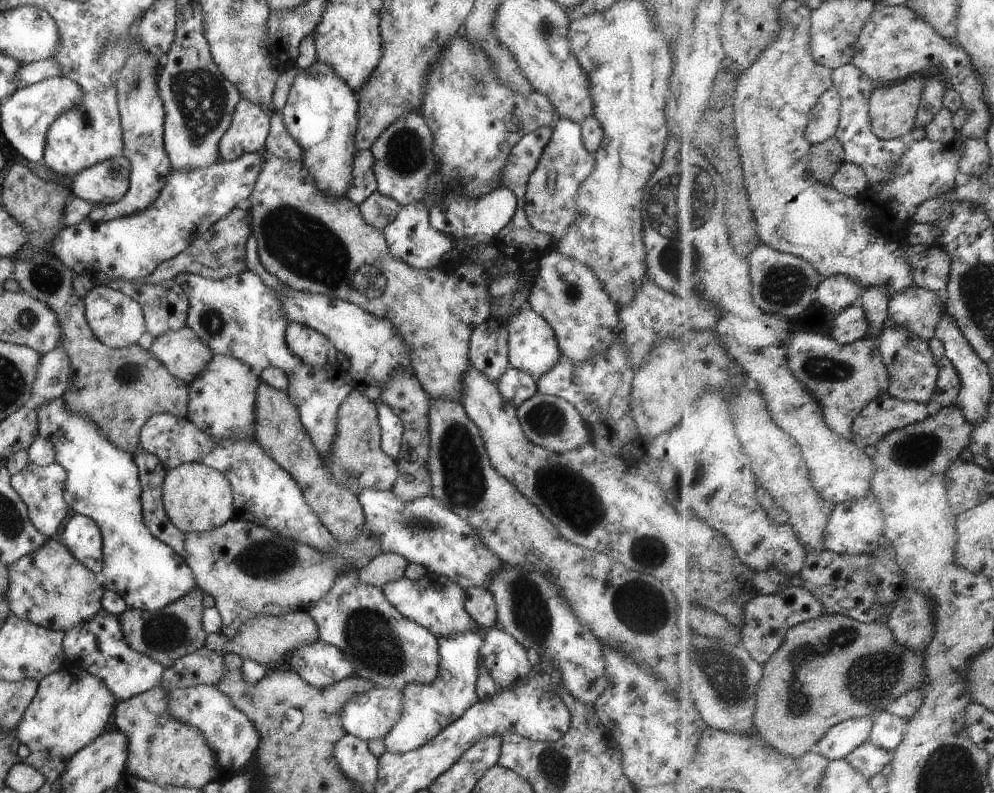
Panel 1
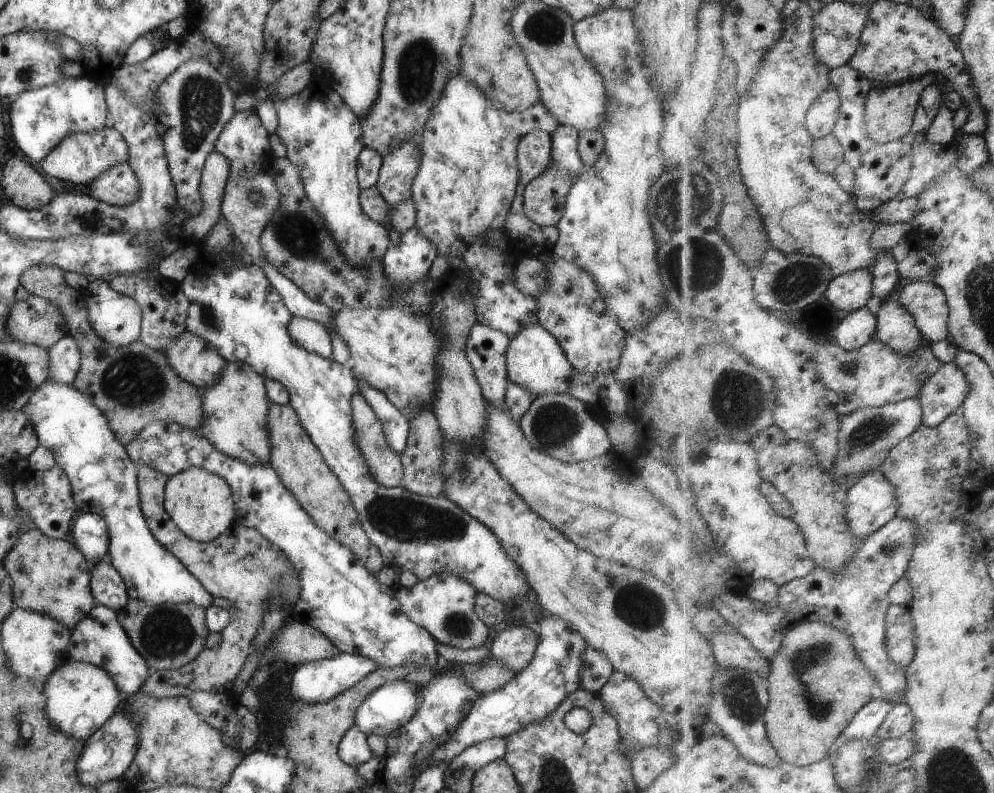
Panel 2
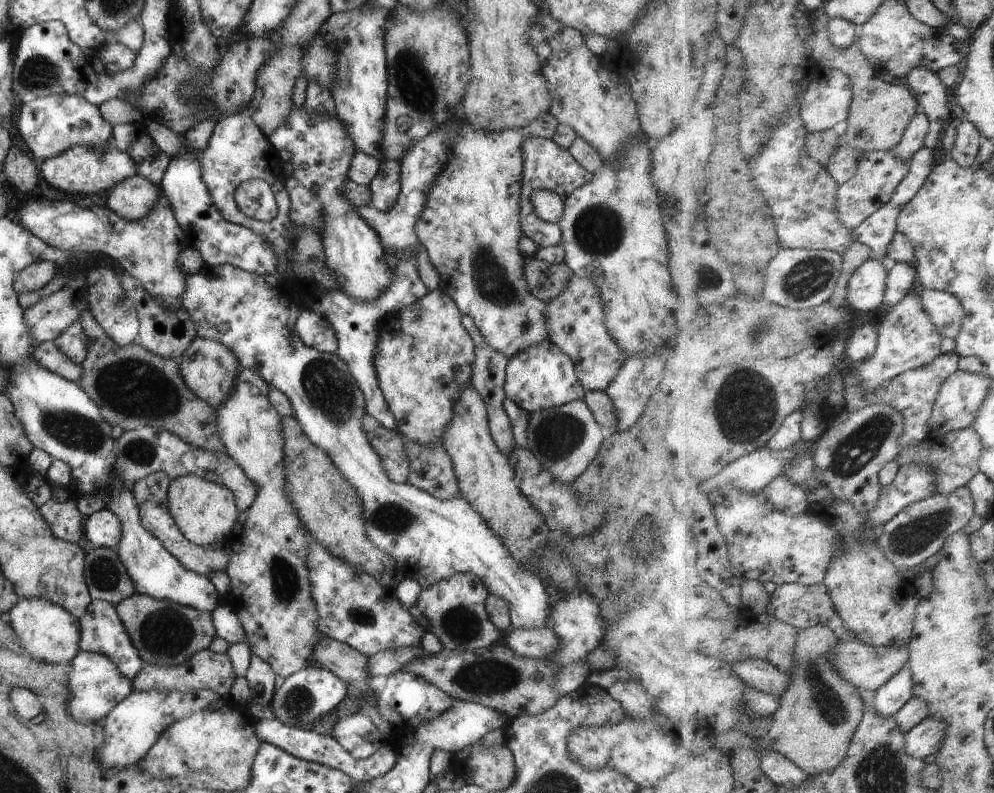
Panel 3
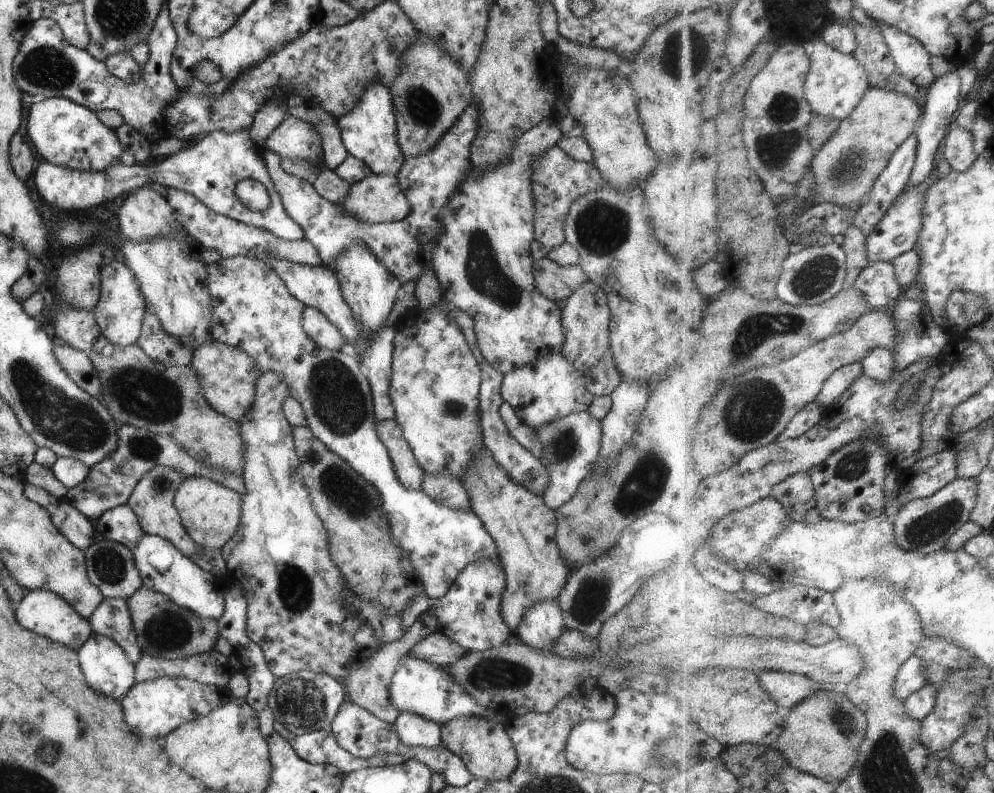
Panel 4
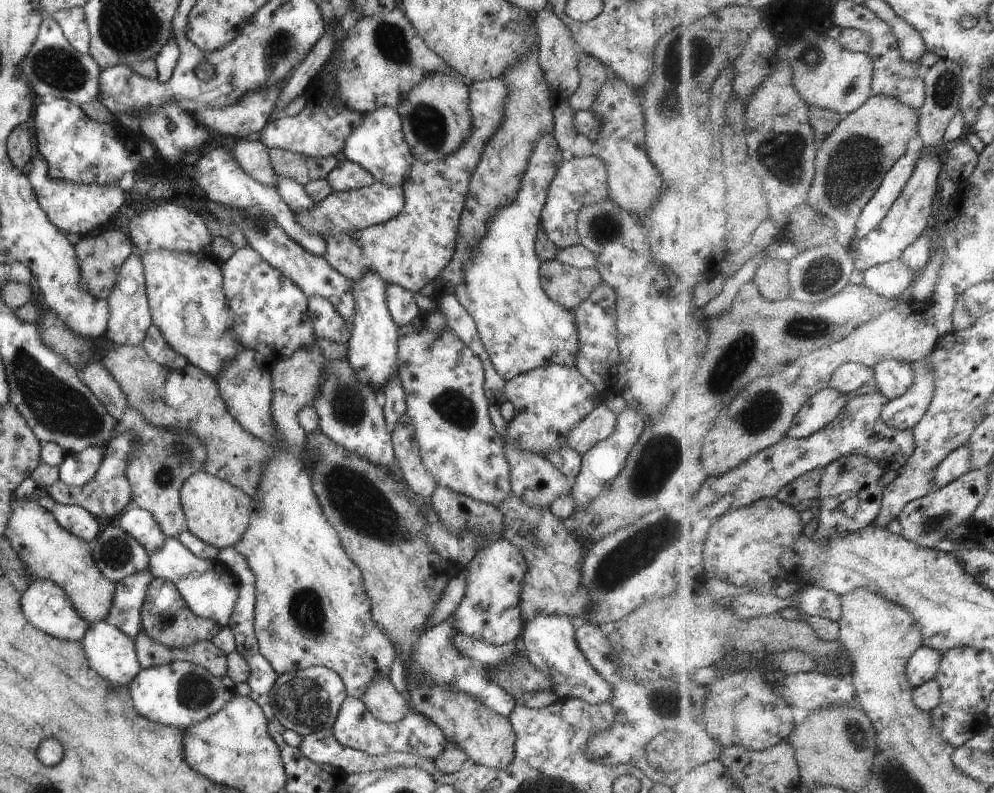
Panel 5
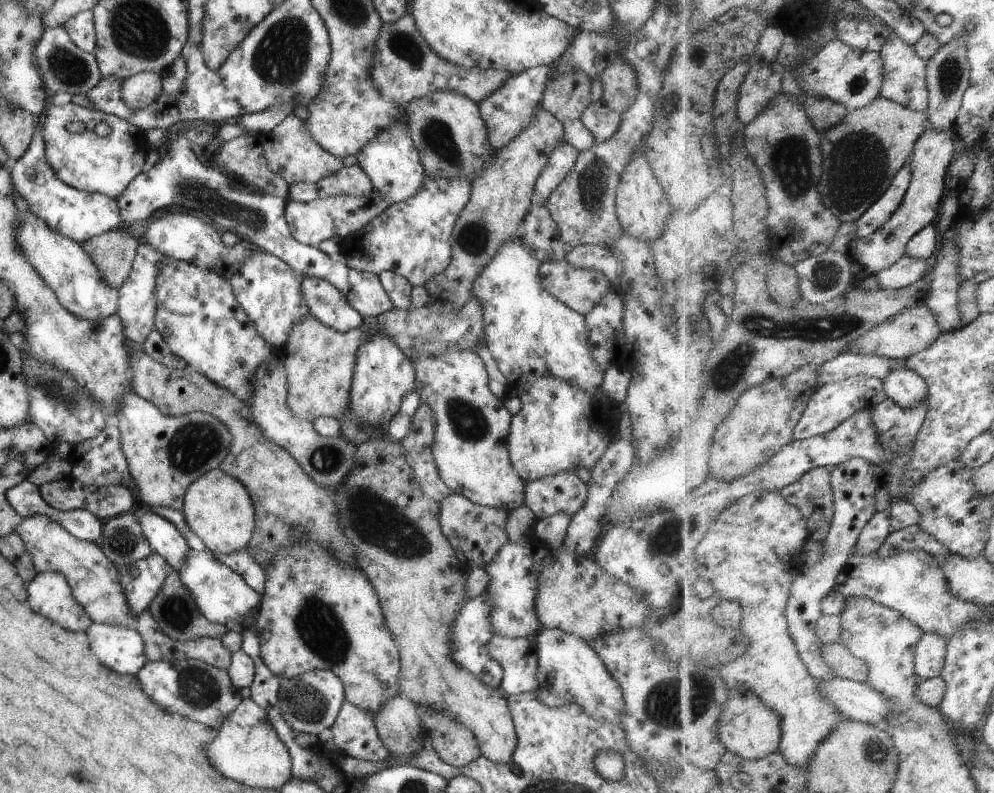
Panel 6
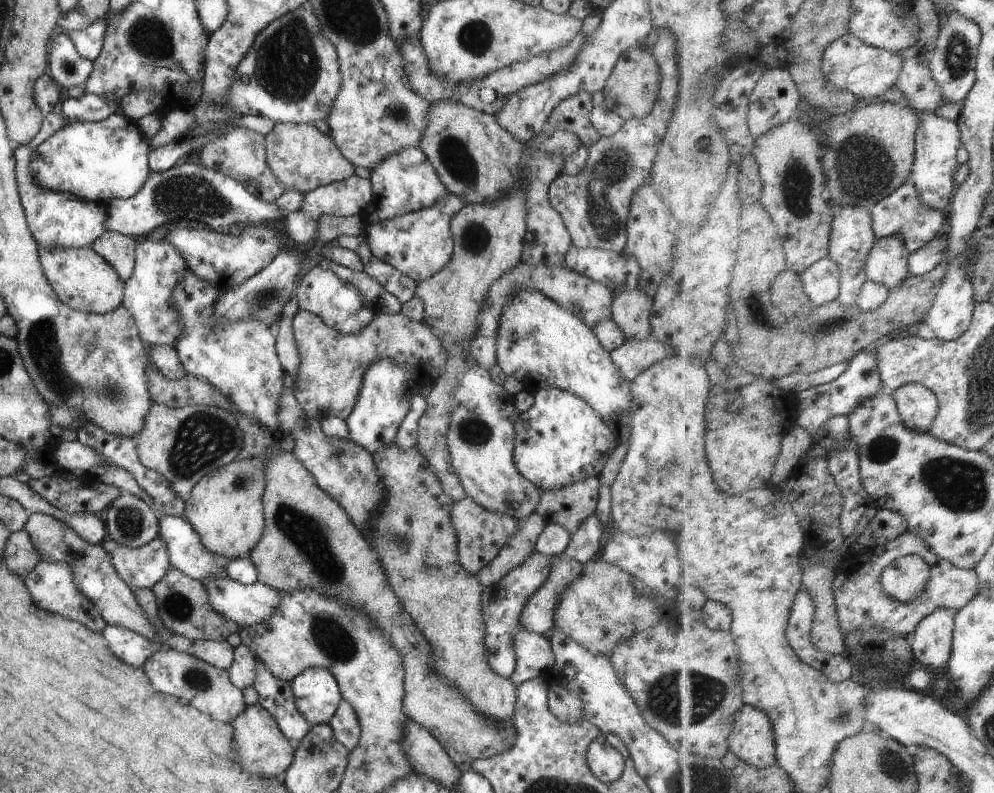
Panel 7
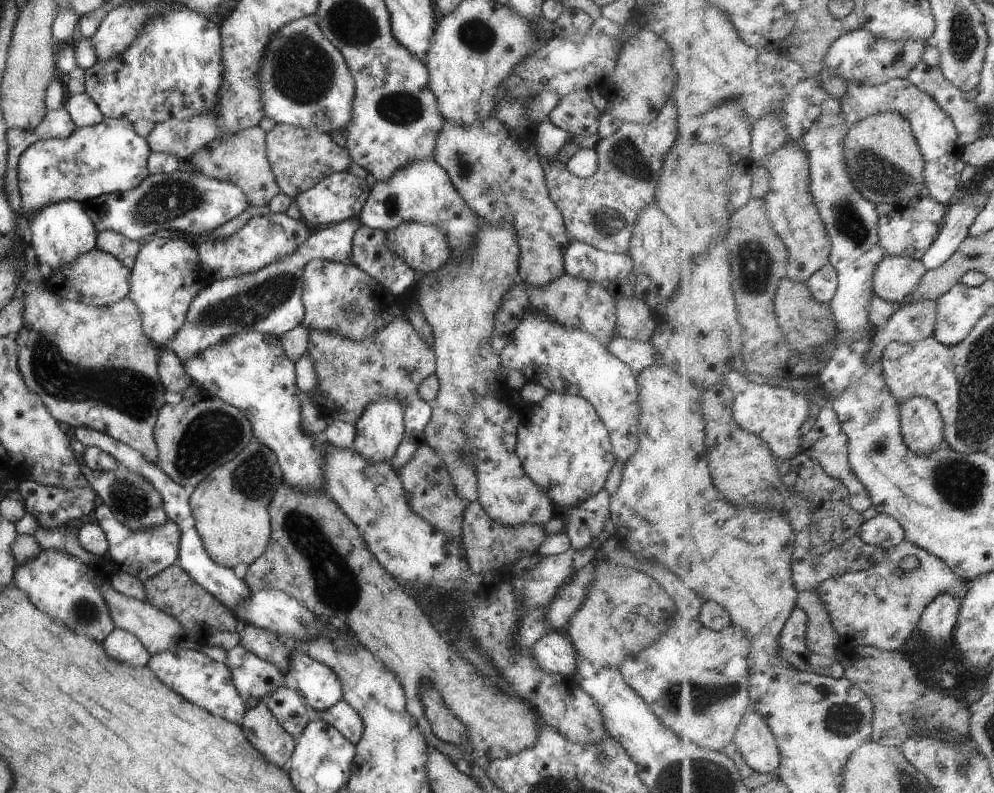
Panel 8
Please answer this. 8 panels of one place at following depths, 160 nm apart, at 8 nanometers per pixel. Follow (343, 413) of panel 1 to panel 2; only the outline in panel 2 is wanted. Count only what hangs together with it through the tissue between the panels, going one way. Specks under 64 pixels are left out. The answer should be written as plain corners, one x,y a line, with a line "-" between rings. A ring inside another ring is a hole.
359,392
350,398
350,407
354,441
370,475
382,487
399,486
403,476
400,453
386,443
380,420

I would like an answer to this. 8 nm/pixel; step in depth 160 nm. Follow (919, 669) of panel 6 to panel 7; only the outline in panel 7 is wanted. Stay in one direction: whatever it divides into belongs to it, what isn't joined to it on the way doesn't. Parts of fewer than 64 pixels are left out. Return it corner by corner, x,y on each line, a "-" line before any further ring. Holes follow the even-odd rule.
939,607
921,621
910,637
917,665
937,670
948,666
954,641
955,614
954,609

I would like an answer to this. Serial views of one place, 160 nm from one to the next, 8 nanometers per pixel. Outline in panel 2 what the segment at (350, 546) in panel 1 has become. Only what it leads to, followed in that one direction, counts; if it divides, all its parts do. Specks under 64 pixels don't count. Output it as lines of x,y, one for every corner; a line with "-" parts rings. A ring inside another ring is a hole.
145,465
137,466
136,475
140,509
155,540
178,558
212,597
218,596
230,602
227,609
230,621
220,632
219,646
213,649
203,647
193,660
179,668
149,672
139,687
139,692
156,699
187,697
195,691
229,692
236,674
250,653
251,639
260,627
263,603
271,595
277,595
282,604
289,603
294,606
297,602
300,584
296,572
285,554
279,548
275,548
260,532
235,522
213,540
191,540
175,526
163,508
164,486
168,476
157,473

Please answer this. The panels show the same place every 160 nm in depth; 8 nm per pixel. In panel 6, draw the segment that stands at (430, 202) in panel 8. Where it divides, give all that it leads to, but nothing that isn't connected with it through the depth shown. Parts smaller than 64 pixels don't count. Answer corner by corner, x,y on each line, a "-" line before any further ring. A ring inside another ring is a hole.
401,119
395,120
385,130
377,132
375,138
365,142
354,156
357,165
371,180
373,190
379,192
379,196
385,198
390,206
405,198
411,198
421,186
424,174
423,166
421,166
419,154
413,148
406,126

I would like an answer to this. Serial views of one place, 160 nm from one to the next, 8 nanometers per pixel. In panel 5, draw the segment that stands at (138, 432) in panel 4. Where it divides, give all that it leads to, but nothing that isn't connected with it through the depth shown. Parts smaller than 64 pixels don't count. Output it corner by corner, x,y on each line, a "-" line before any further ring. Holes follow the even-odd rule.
126,431
125,433
114,434
114,437
106,444
106,453
99,468
95,471
91,481
83,486
69,486
57,479
52,482
46,491
53,501
62,505
77,505
90,512
95,518
110,520
113,516
120,514
130,502
130,484
125,476
124,470
127,455
134,445
134,433

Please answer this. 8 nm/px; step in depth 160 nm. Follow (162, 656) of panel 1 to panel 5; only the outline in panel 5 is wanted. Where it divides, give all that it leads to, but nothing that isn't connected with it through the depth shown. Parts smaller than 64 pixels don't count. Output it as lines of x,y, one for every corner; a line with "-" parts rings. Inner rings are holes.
154,578
151,580
140,609
141,630
152,641
171,648
180,649
194,642
213,638
221,628
216,622
193,614
187,608
175,585
167,579

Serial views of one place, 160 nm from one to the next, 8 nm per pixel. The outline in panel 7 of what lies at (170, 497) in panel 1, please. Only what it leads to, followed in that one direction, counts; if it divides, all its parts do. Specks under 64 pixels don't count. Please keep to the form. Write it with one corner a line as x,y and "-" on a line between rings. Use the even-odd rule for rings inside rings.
263,455
235,458
215,470
210,470
194,484
184,498
182,516
189,520
210,553
236,559
249,553
255,543
259,542
264,529
262,494
266,486
265,468
266,458

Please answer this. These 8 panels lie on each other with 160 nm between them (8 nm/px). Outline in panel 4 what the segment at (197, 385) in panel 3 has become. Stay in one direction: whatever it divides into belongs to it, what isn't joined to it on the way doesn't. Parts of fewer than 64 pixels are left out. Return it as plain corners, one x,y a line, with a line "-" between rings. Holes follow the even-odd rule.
207,338
193,350
189,366
195,371
201,394
209,406
236,423
250,409
254,401
255,381
265,372
258,369
254,360
242,350

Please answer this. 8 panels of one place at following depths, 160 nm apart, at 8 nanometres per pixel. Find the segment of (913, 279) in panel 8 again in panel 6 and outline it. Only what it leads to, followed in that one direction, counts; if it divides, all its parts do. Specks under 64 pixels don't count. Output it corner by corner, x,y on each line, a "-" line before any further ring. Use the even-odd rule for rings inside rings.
929,127
915,144
914,154
909,161
909,166
913,170
912,180
903,205
899,206
899,212
891,218
891,222
883,226
883,230
857,240
853,250
849,253
853,263
863,266
870,276
879,274
881,270
891,268
893,264
897,264
901,258
905,257
910,241
923,228
936,224
943,198
952,185
948,170
953,163
953,156
955,156
955,148
953,148
951,132

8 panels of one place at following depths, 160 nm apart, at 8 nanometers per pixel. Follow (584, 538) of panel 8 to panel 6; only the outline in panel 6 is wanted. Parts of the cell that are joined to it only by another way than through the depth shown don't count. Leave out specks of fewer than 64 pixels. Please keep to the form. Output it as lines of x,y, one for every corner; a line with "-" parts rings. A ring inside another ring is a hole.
557,472
524,483
523,505
536,519
545,519
556,513
571,517
583,506
587,496
585,483
569,472

